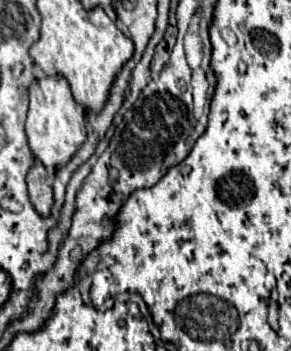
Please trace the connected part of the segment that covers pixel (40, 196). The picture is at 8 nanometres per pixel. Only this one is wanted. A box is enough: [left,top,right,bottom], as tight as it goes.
[27,159,53,217]

